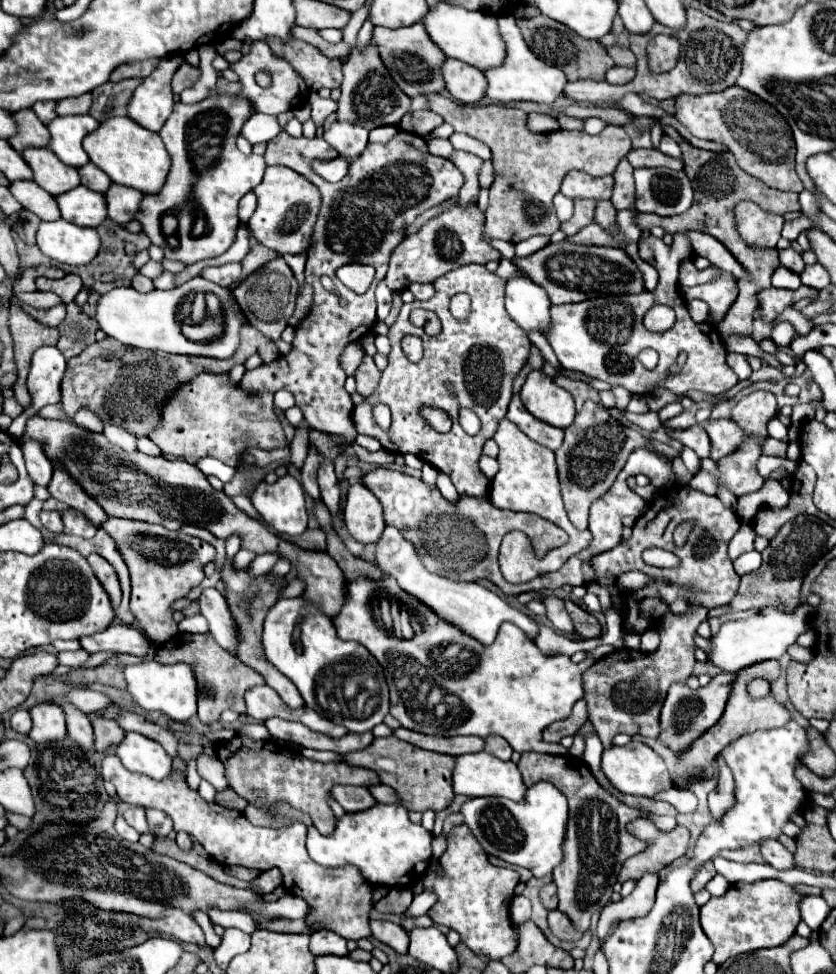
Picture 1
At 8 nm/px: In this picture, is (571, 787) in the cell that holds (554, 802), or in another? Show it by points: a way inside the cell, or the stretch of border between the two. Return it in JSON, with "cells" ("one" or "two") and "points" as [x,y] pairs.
{"cells":"two","points":[[527,787],[531,787],[534,783],[541,780],[546,780],[567,797],[569,813],[565,839],[562,843],[563,859],[553,870],[551,878]]}

